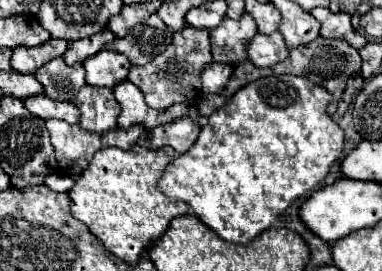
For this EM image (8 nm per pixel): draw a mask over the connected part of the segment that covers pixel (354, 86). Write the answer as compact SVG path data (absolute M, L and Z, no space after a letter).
M353 75L353 77L347 79L347 89L345 89L345 93L343 93L341 101L339 101L339 107L337 107L337 115L339 115L339 117L347 111L347 107L349 107L349 103L351 103L353 95L355 95L361 87L363 87L363 79L361 79L361 75Z

